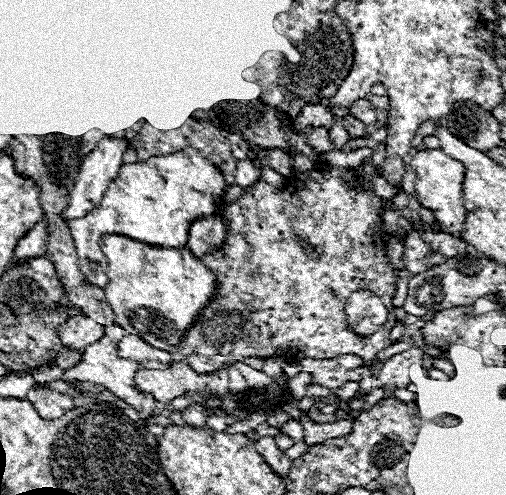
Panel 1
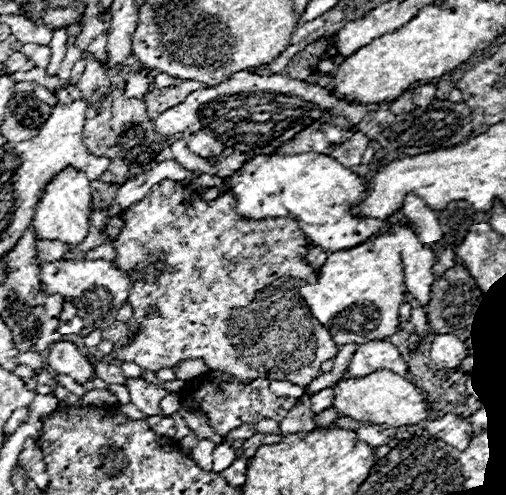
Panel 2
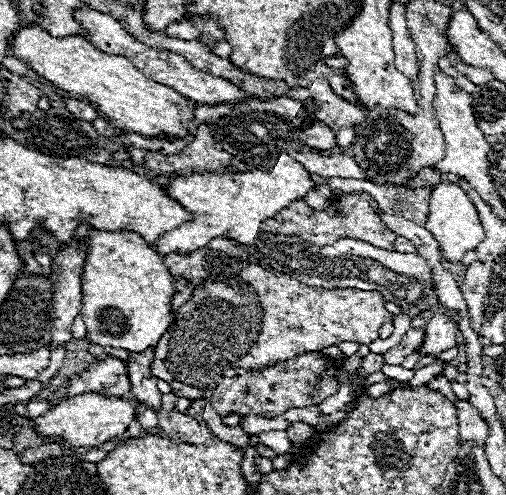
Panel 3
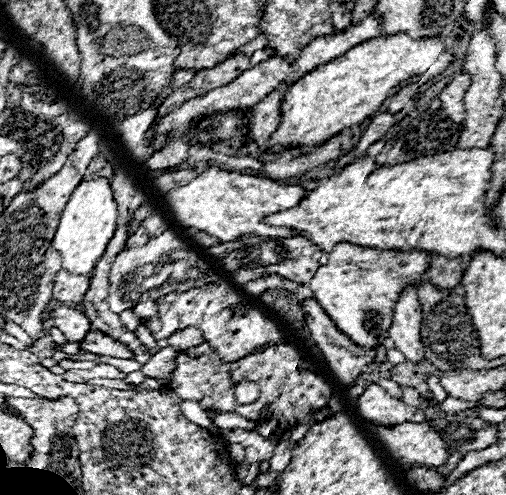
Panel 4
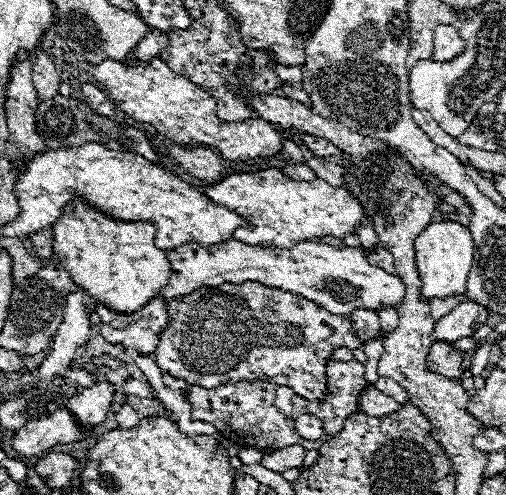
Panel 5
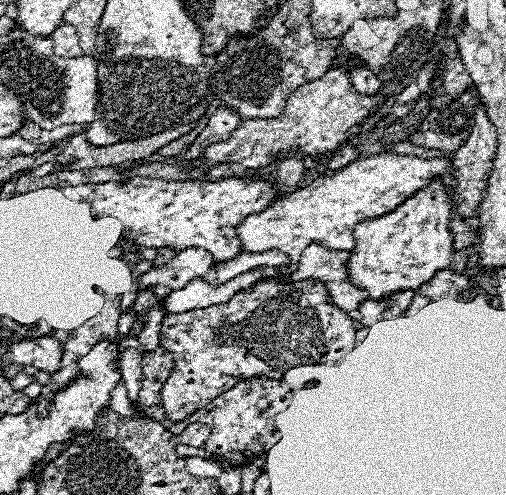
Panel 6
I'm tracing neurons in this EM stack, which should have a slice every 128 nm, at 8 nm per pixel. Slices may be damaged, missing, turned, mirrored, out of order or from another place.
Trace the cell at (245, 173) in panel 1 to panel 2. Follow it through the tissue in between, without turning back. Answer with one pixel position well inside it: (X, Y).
(179, 150)

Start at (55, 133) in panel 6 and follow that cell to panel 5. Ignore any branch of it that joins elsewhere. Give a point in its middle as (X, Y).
(484, 133)

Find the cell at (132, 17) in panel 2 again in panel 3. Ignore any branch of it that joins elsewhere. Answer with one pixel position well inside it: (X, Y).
(405, 50)

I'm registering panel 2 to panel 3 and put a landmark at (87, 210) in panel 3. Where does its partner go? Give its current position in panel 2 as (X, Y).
(417, 199)

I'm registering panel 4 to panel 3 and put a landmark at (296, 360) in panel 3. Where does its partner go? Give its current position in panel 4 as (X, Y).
(236, 348)

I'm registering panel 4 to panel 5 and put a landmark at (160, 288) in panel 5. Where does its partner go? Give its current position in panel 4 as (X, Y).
(327, 302)

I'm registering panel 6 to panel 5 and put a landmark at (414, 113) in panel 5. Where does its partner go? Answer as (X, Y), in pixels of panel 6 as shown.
(91, 113)

